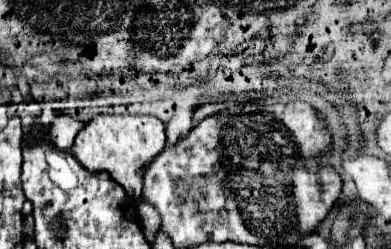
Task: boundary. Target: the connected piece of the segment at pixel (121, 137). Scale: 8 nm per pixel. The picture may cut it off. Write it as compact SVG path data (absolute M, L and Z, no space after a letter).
M99 114L87 124L87 128L83 128L83 132L79 132L71 152L91 172L109 172L111 180L123 186L129 198L139 200L143 186L143 164L153 160L155 154L165 148L165 142L165 124L151 114Z

